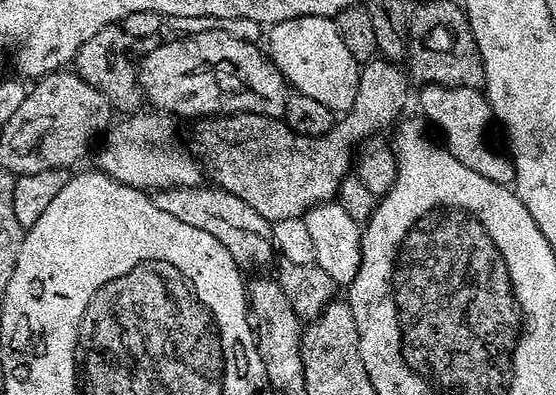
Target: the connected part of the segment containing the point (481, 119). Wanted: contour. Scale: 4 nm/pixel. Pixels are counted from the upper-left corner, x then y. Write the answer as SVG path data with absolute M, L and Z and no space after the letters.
M426 84L421 87L422 90L418 94L418 106L426 113L425 121L431 127L442 133L440 137L441 145L446 147L448 153L456 156L456 160L460 160L460 164L464 164L464 168L472 168L472 172L480 172L480 176L488 176L488 180L492 180L501 186L510 186L514 181L514 164L510 161L509 153L497 150L494 146L486 143L486 137L490 134L490 122L495 121L495 116L490 111L490 103L486 101L481 89L473 90L467 86L436 86Z

